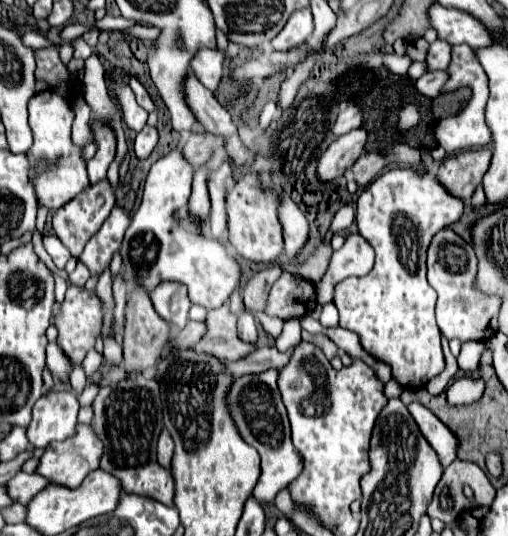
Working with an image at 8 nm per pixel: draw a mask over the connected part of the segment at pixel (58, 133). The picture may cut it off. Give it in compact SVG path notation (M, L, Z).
M69 81L69 87L71 89L65 95L57 93L57 89L51 87L51 89L45 89L43 93L35 93L29 99L29 127L33 131L33 145L27 151L27 159L31 161L31 169L35 169L37 161L49 163L45 171L41 171L37 177L31 177L37 201L47 211L55 211L63 207L67 201L71 201L79 191L83 191L89 185L87 161L83 159L83 147L77 147L71 141L71 125L75 119L73 103L81 87L73 81Z

